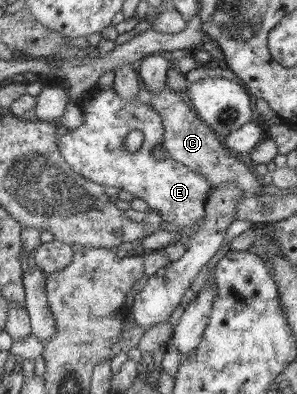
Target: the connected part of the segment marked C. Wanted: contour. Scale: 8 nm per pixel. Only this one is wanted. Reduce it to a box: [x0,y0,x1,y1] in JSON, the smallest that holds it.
[151,88,270,195]

